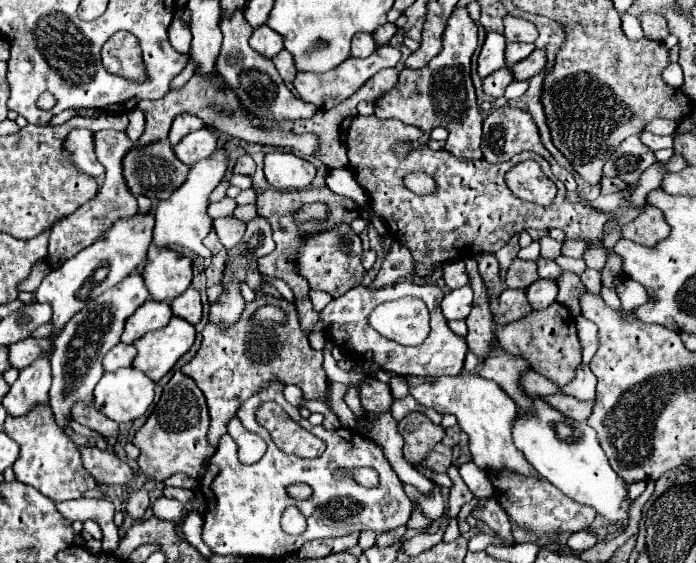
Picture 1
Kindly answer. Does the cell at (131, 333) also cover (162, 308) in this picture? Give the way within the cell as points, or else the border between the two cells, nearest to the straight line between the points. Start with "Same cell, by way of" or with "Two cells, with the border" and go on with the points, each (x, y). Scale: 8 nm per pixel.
Same cell, by way of (148, 314)

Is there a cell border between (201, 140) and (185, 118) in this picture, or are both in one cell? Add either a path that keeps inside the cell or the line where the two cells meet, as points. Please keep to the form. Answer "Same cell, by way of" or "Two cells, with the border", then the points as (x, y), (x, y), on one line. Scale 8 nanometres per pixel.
Two cells, with the border (173, 146), (178, 145), (190, 133), (199, 131), (205, 126)

